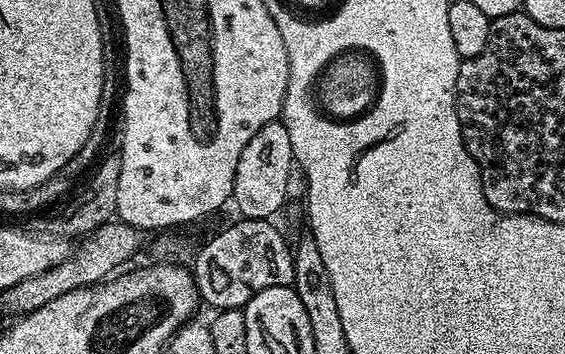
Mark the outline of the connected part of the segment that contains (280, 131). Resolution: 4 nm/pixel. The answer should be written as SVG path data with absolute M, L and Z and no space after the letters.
M281 122L261 126L261 130L257 130L257 134L253 134L253 138L249 138L249 146L245 146L245 150L241 150L241 158L237 162L233 204L239 207L238 215L244 220L271 220L275 218L287 200L287 183L291 180L291 168L293 169L293 157L289 142L289 130L285 130L285 126Z

